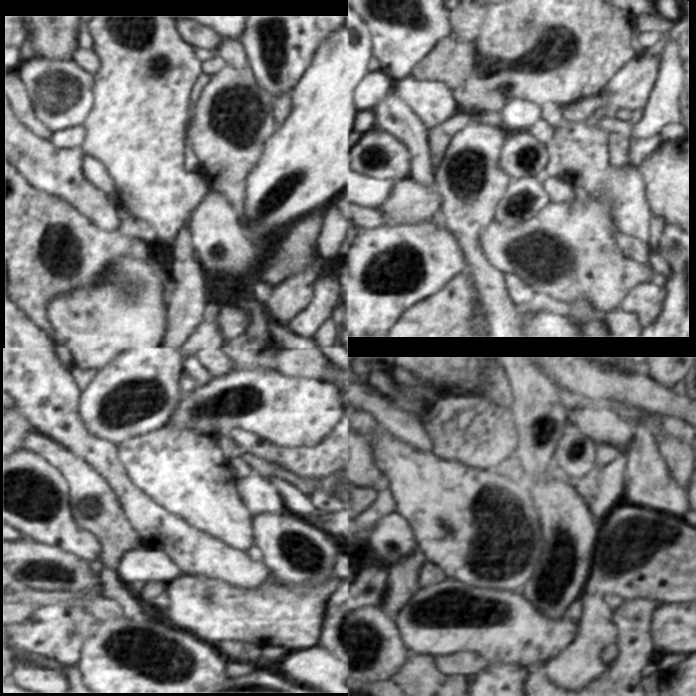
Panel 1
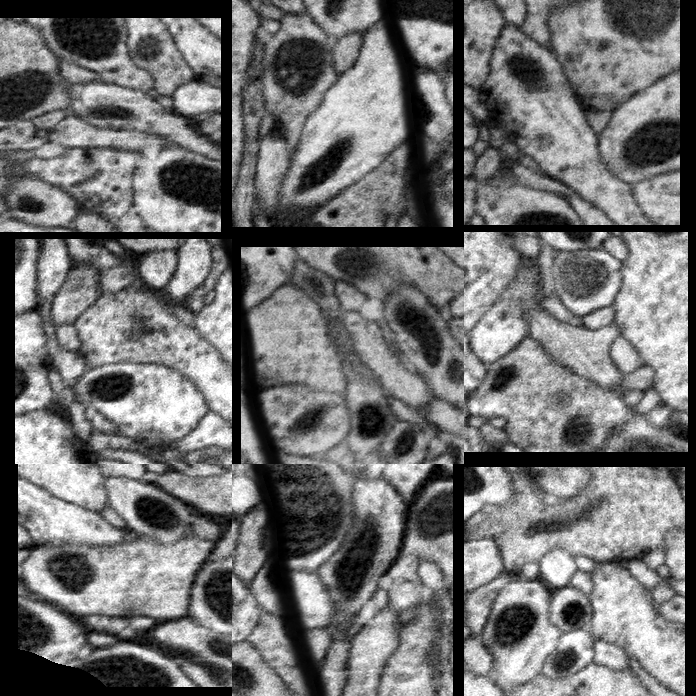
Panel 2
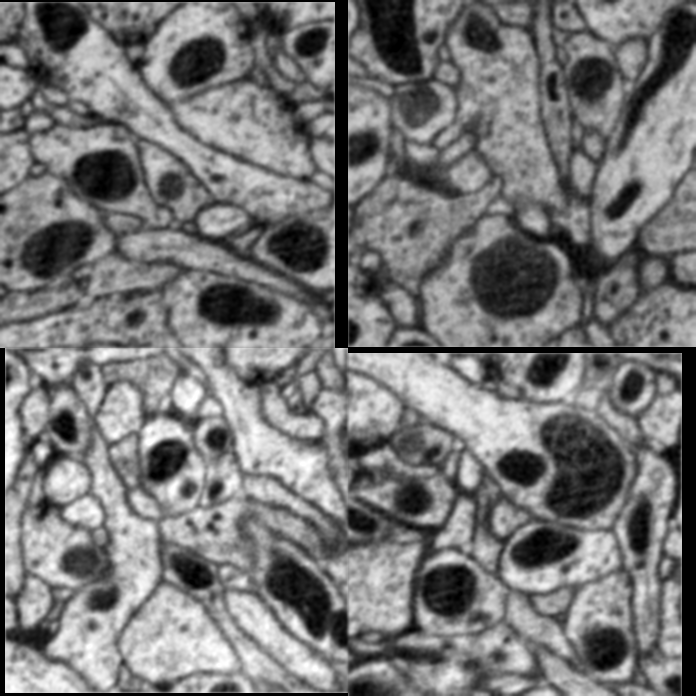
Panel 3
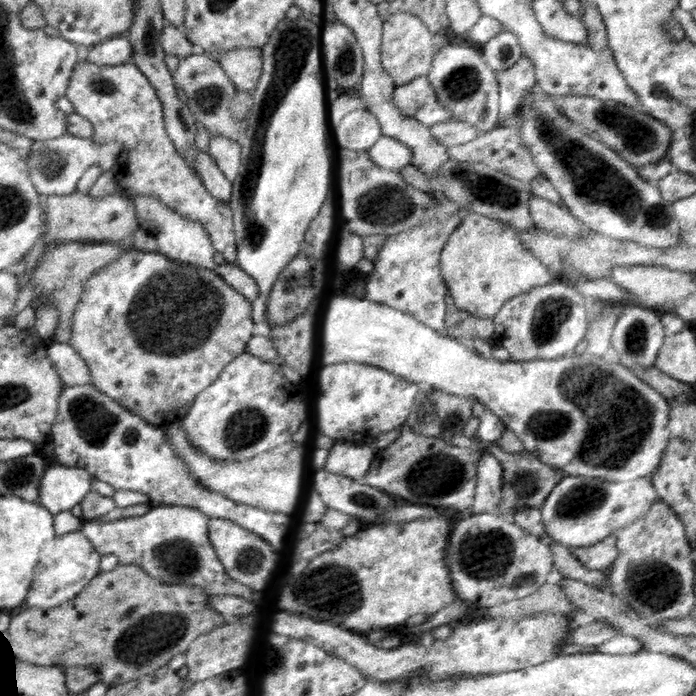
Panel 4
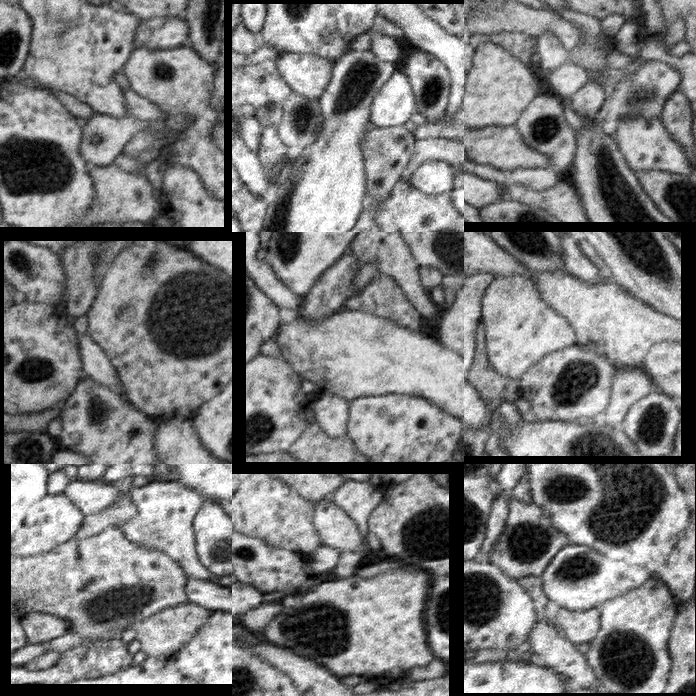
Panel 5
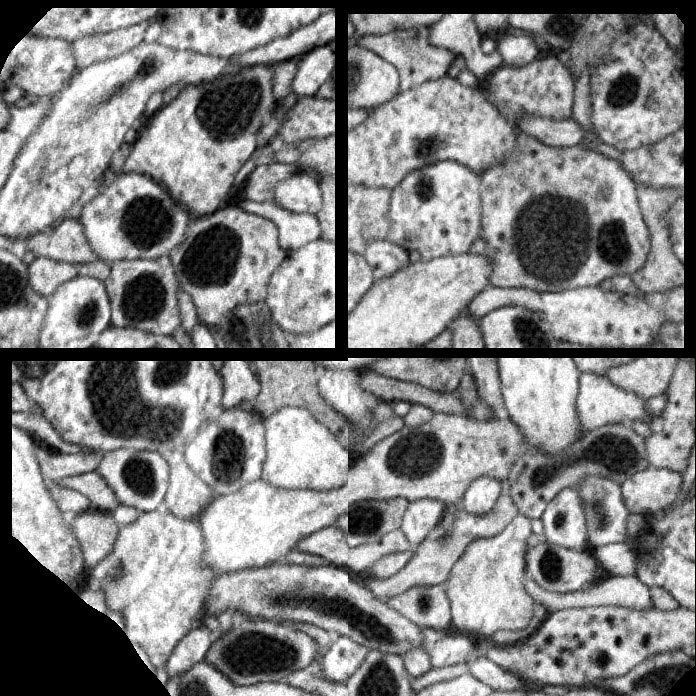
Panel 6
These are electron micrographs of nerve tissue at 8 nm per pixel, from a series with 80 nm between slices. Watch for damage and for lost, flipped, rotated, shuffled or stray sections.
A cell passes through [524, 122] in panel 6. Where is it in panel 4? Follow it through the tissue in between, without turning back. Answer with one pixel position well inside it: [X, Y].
[73, 369]

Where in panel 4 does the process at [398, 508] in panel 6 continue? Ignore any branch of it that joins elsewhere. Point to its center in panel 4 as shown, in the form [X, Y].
[479, 188]

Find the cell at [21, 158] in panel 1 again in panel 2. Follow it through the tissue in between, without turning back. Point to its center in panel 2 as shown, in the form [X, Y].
[585, 352]

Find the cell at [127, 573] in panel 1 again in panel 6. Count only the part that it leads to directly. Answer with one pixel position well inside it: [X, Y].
[314, 70]

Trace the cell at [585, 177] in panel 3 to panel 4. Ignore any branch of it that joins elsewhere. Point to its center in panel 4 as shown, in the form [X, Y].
[221, 188]

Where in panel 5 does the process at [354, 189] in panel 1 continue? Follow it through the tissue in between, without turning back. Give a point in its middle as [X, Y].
[473, 190]

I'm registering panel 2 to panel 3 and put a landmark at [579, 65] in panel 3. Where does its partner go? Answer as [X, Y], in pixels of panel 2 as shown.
[291, 41]

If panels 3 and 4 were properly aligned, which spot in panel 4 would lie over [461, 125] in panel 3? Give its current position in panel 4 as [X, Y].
[92, 173]

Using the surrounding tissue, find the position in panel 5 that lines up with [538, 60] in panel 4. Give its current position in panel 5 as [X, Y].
[614, 121]

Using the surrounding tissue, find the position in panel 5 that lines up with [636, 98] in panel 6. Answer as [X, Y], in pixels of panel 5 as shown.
[35, 354]

